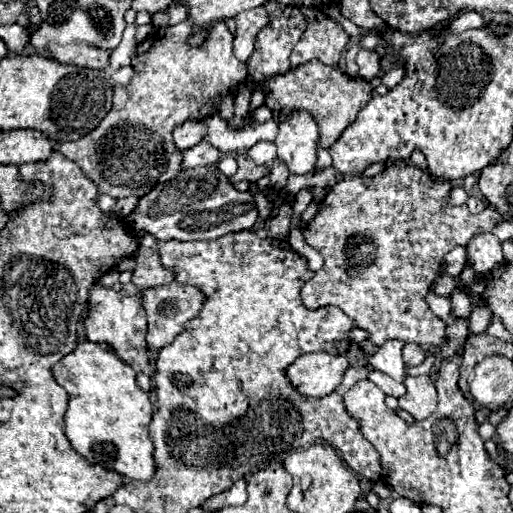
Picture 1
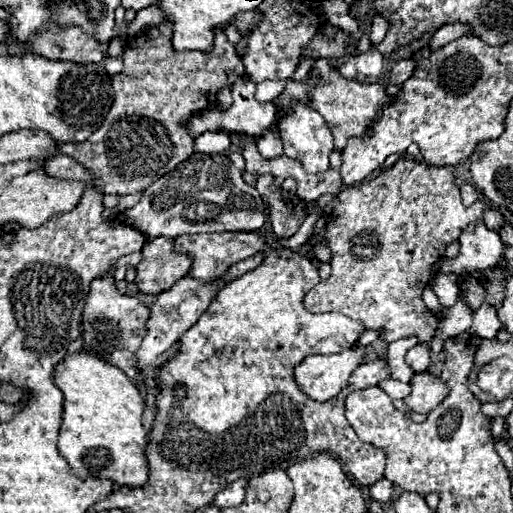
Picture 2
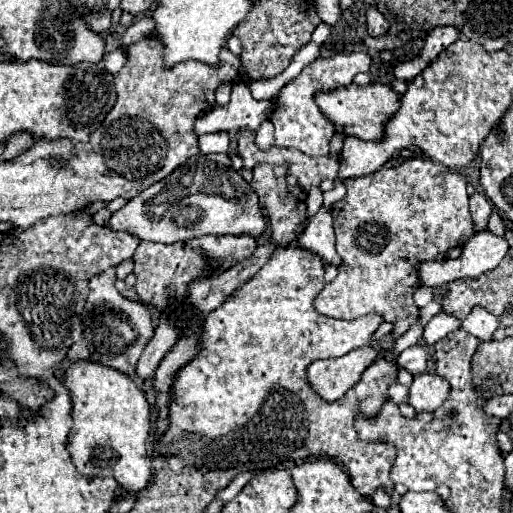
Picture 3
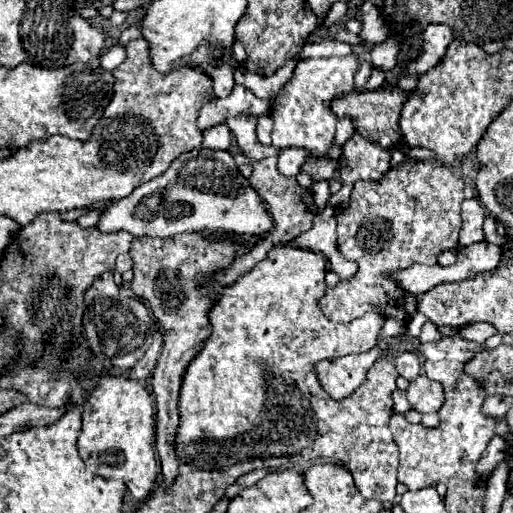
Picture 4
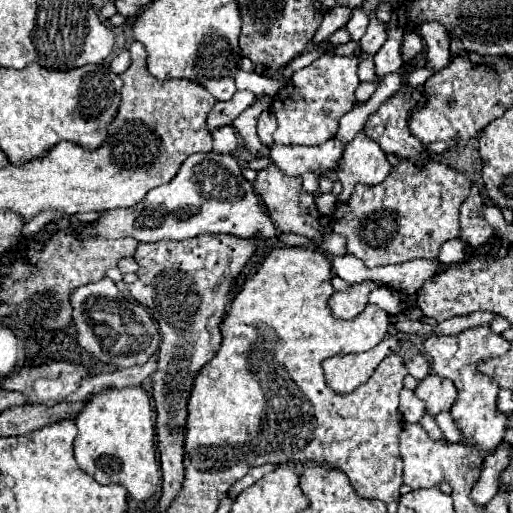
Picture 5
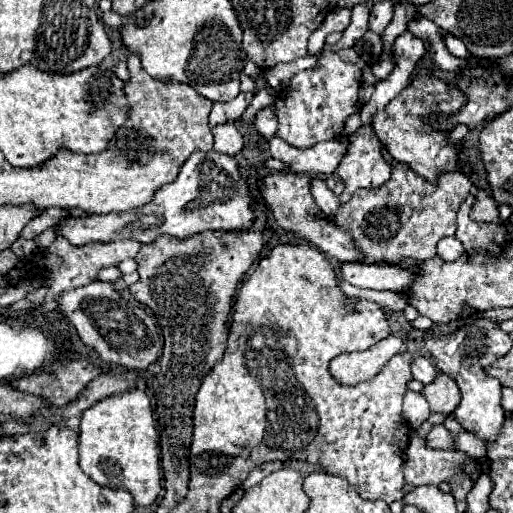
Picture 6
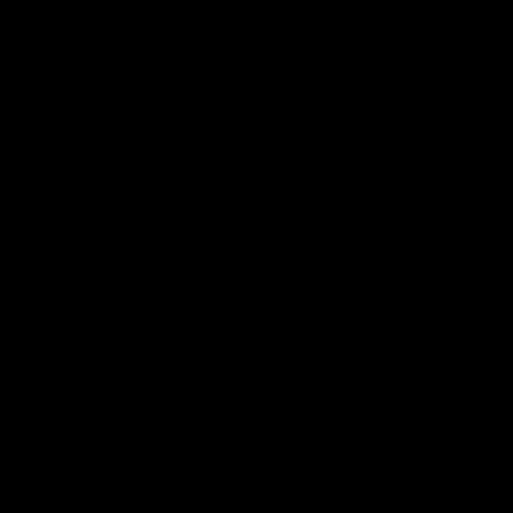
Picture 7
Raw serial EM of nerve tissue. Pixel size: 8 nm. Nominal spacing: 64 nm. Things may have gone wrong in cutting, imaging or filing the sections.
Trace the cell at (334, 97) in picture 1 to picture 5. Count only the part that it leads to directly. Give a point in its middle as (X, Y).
(388, 126)

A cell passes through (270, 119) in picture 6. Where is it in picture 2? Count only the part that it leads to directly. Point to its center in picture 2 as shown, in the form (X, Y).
(269, 149)

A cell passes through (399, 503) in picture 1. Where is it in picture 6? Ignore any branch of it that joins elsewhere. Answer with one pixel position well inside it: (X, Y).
(441, 508)

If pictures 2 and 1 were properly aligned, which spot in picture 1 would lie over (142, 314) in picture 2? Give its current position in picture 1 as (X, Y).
(141, 313)

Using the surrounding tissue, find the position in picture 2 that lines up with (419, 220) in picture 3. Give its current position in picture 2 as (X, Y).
(413, 217)

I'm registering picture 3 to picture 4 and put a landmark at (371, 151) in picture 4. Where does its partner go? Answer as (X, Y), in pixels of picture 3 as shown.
(370, 150)

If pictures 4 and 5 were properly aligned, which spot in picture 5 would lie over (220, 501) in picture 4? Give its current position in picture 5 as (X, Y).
(219, 502)

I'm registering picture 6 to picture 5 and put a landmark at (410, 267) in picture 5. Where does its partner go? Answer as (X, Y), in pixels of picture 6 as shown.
(410, 267)

